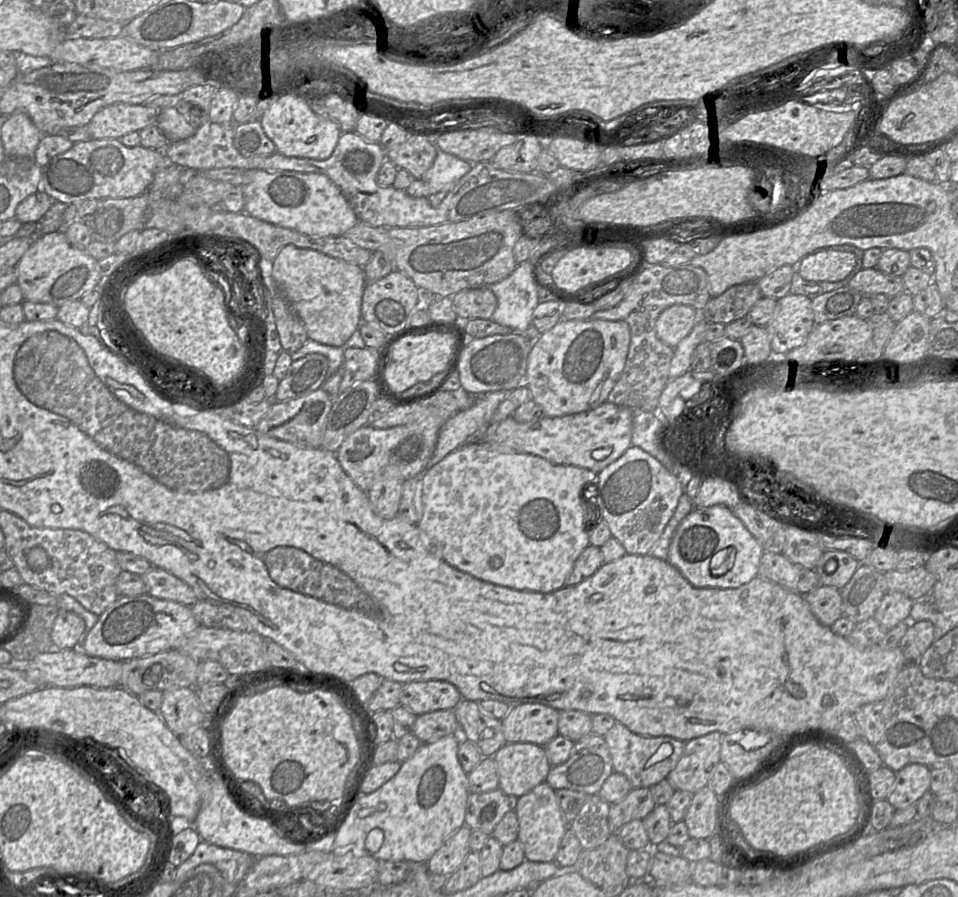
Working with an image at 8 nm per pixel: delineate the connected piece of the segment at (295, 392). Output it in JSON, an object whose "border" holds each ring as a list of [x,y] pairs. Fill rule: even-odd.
{"border":[[[311,353],[293,361],[278,384],[274,401],[300,398],[321,388],[327,379],[328,365],[327,357],[319,353]]]}

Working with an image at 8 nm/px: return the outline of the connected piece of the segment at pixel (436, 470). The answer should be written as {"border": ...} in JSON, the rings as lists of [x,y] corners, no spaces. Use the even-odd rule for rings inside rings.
{"border":[[[466,442],[422,473],[423,515],[416,525],[451,566],[493,584],[549,593],[566,586],[576,559],[590,545],[591,522],[585,488],[595,485],[596,477],[597,473],[585,468],[553,464],[499,445]]]}

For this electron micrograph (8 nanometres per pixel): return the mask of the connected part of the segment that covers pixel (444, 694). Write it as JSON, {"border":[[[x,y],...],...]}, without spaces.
{"border":[[[430,680],[404,684],[400,705],[419,716],[439,710],[454,710],[461,701],[462,696],[453,684]]]}

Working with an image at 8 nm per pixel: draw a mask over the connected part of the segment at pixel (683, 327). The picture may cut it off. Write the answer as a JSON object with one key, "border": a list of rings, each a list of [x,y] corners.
{"border":[[[671,305],[663,310],[655,322],[657,338],[664,344],[675,348],[698,322],[699,314],[691,306]]]}

